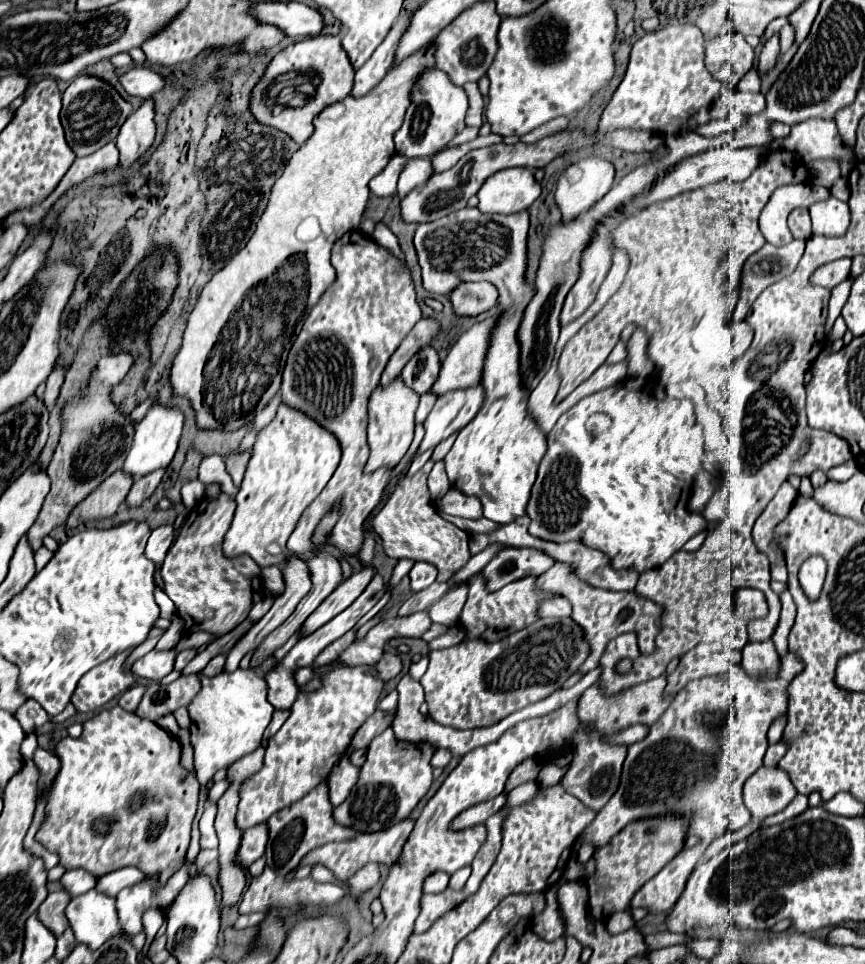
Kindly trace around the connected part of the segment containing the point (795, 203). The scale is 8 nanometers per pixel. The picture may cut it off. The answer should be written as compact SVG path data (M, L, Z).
M790 184L780 186L778 192L772 194L770 202L764 206L760 214L760 230L766 242L774 246L790 244L794 238L788 236L790 230L786 226L788 214L797 207L809 208L818 200L830 198L830 190L816 184Z

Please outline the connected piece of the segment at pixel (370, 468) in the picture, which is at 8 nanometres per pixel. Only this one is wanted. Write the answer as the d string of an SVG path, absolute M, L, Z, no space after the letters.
M398 376L390 384L382 386L372 392L368 402L368 444L370 444L370 460L366 464L366 472L374 472L382 466L396 466L414 438L414 416L418 408L418 394L412 392L404 380Z

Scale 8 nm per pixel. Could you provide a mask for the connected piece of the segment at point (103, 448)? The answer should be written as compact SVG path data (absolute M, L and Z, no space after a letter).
M124 352L102 358L98 362L98 368L92 374L88 392L84 396L74 398L68 406L64 406L62 436L46 470L52 482L52 488L42 504L42 510L36 522L28 530L28 544L32 546L34 552L42 546L42 538L46 534L50 534L56 526L66 522L70 510L78 502L82 502L110 474L122 468L124 456L128 454L128 448L132 444L134 422L130 420L130 416L122 416L118 408L110 402L110 390L114 384L118 384L126 376L130 366L132 366L132 356Z

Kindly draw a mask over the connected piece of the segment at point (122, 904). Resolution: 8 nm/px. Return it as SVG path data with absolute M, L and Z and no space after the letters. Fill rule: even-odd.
M182 864L164 884L156 876L144 876L138 884L132 884L116 894L116 914L122 924L122 930L130 936L136 936L144 930L142 916L146 910L166 910L182 886L186 884L186 864ZM178 878L178 884L170 884L170 880Z

